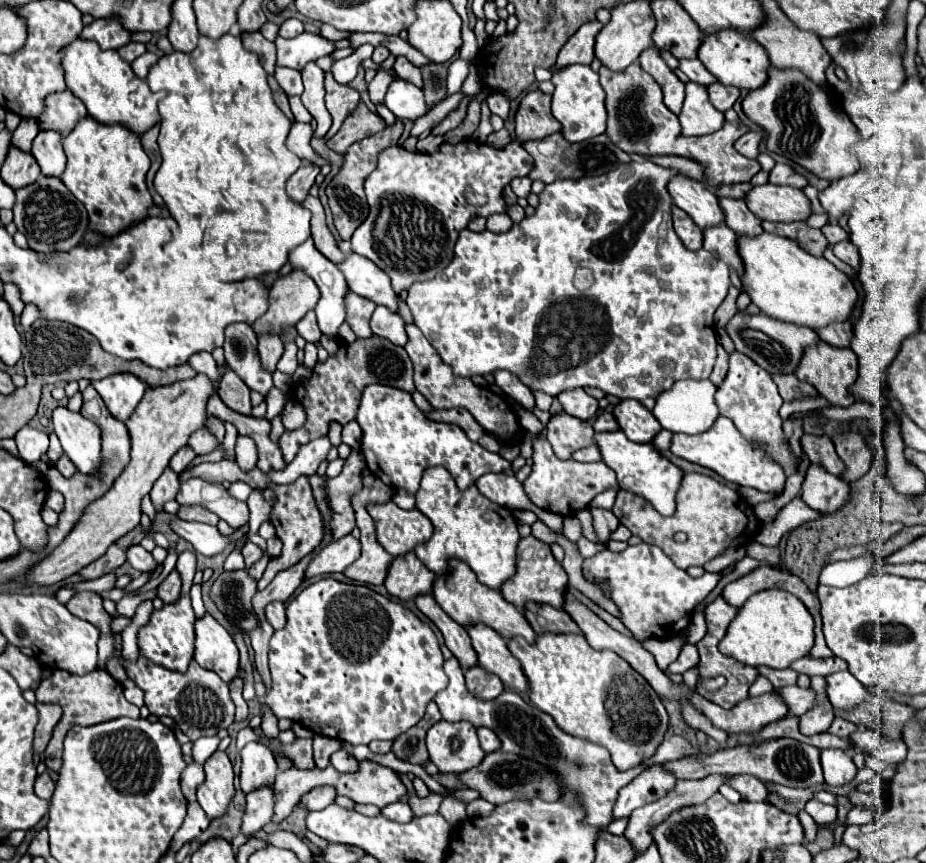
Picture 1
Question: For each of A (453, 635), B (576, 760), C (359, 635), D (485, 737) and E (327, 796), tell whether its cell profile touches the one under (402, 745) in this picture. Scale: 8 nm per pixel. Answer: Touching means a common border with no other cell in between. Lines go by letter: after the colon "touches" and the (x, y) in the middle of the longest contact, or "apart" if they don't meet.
A: apart
B: touches (439, 709)
C: touches (416, 723)
D: apart
E: apart

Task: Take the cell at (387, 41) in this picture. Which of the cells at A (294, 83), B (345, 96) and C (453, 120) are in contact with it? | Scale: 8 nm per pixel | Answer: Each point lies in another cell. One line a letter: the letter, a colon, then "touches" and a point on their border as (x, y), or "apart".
A: apart
B: apart
C: apart

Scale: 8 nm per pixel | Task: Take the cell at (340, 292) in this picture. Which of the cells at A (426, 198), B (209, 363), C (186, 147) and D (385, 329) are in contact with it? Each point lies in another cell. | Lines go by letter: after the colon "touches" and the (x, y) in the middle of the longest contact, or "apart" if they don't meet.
A: apart
B: apart
C: touches (296, 247)
D: apart

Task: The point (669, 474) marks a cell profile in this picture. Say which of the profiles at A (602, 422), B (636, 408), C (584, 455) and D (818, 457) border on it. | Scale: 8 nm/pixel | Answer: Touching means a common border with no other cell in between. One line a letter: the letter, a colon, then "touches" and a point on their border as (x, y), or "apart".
A: touches (607, 431)
B: touches (633, 440)
C: touches (598, 450)
D: apart

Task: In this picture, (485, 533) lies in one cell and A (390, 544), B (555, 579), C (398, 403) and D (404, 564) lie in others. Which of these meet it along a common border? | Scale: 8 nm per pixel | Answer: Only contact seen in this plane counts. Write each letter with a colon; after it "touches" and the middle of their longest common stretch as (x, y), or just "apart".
A: touches (431, 525)
B: touches (514, 565)
C: touches (448, 472)
D: touches (424, 563)

